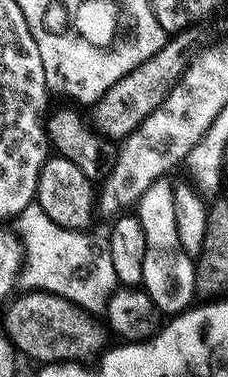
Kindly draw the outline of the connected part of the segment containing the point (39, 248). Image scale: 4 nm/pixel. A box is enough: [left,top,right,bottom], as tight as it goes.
[16,203,119,314]

